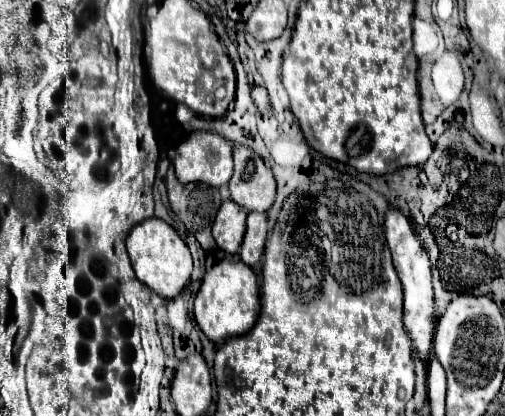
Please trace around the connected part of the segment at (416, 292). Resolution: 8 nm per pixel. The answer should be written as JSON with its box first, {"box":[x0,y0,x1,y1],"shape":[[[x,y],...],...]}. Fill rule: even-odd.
{"box":[385,210,435,362],"shape":[[[389,210],[385,216],[385,238],[393,256],[393,266],[403,284],[403,324],[413,342],[413,352],[421,362],[431,360],[433,352],[433,330],[435,330],[435,306],[431,286],[431,262],[429,256],[415,236],[411,220],[399,210]]]}

